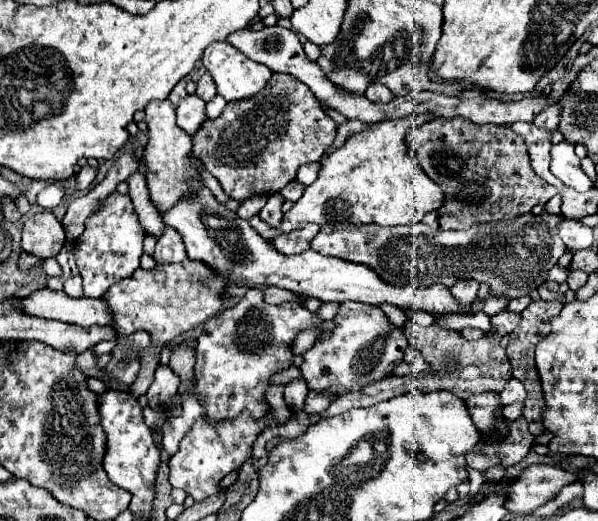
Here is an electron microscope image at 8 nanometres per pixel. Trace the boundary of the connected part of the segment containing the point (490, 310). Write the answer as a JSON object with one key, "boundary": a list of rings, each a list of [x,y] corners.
{"boundary":[[[490,292],[488,298],[478,298],[478,300],[474,300],[472,312],[486,312],[488,316],[494,316],[494,314],[502,312],[504,308],[508,308],[508,302],[510,302],[510,298],[492,296],[492,292]]]}

